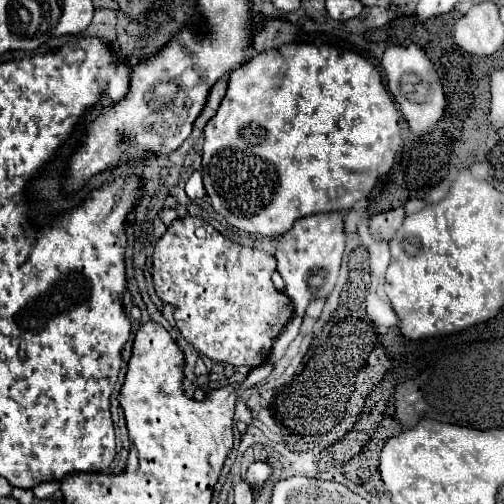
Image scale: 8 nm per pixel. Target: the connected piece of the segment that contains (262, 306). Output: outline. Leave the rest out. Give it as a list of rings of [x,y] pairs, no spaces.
[[[179,218],[157,240],[153,252],[155,290],[175,308],[181,336],[203,356],[233,366],[261,366],[271,344],[293,316],[293,306],[271,282],[275,258],[221,236],[203,218]]]

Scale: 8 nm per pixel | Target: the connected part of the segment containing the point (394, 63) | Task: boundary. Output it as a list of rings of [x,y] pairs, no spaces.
[[[409,44],[407,48],[389,46],[383,54],[381,66],[387,76],[389,94],[399,104],[405,120],[409,122],[409,128],[413,132],[425,132],[431,126],[435,126],[437,120],[445,112],[445,96],[443,96],[441,78],[435,72],[431,60],[425,56],[425,52],[421,48],[417,48],[415,44]]]

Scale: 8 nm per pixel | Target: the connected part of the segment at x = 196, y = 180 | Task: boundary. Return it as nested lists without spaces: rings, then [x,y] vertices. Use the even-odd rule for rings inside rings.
[[[197,170],[192,173],[189,180],[186,182],[184,190],[191,200],[201,199],[205,196],[205,189],[200,171]]]

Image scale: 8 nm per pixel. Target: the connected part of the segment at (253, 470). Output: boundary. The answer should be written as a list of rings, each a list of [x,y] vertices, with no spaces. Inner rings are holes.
[[[253,462],[247,470],[247,482],[251,486],[257,486],[257,484],[263,484],[267,478],[271,476],[271,466],[267,462]]]

